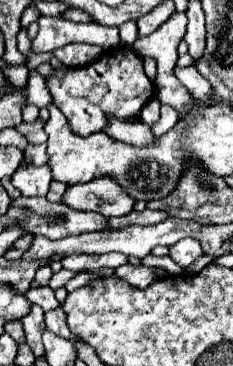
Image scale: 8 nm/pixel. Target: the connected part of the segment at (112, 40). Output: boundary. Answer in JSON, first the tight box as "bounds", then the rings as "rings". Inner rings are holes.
{"bounds":[32,17,118,53],"rings":[[[40,17],[40,31],[32,39],[34,53],[50,53],[68,43],[92,43],[106,51],[118,47],[118,29],[102,29],[94,23],[72,23],[62,17]]]}

